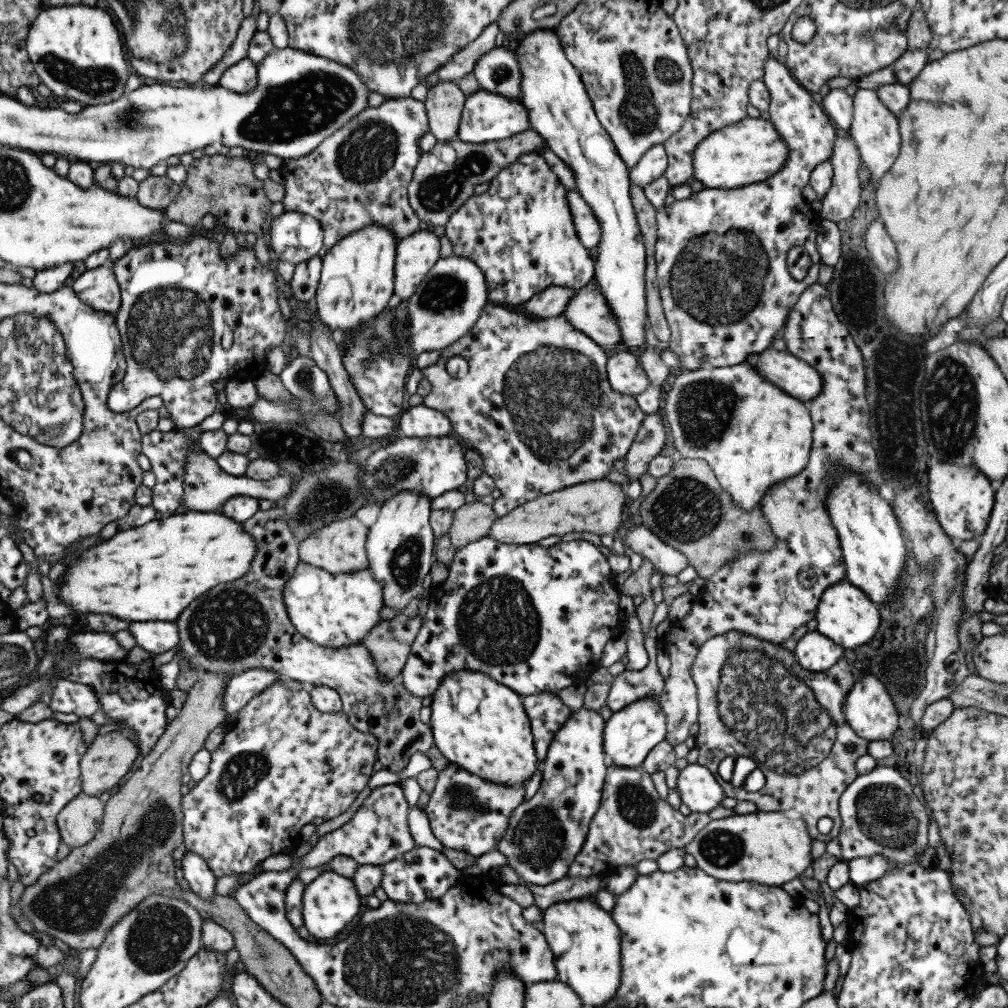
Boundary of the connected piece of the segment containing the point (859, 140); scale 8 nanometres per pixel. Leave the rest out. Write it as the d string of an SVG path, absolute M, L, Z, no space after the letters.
M855 88L852 93L854 103L853 120L848 132L856 142L862 163L870 170L872 178L879 180L890 170L900 154L902 146L898 116L892 114L883 102L880 102L874 89Z

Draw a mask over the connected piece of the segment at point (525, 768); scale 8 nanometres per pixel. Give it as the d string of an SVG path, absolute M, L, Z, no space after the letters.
M468 669L450 671L448 675L444 675L432 698L432 703L429 705L432 709L429 725L432 728L433 742L451 763L460 765L482 779L506 787L514 785L520 787L522 783L526 784L540 768L531 724L522 704L522 696L508 686L504 686L504 683L496 682L488 675Z

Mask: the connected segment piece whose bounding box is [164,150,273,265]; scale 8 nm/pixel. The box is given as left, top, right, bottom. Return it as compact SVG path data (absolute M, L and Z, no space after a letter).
M216 150L208 152L201 158L193 160L187 169L186 180L176 198L164 209L166 217L174 222L188 226L198 226L206 214L218 217L224 230L230 230L240 236L244 233L254 233L256 244L252 247L255 256L263 264L273 265L271 251L263 238L265 217L272 206L271 200L264 192L264 184L254 174L254 165L244 157L231 157L218 154Z

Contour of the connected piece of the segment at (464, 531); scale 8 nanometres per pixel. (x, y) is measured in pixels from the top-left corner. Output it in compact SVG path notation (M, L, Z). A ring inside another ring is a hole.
M472 502L454 511L453 524L447 536L451 543L459 549L468 543L487 537L492 524L497 520L492 505Z

